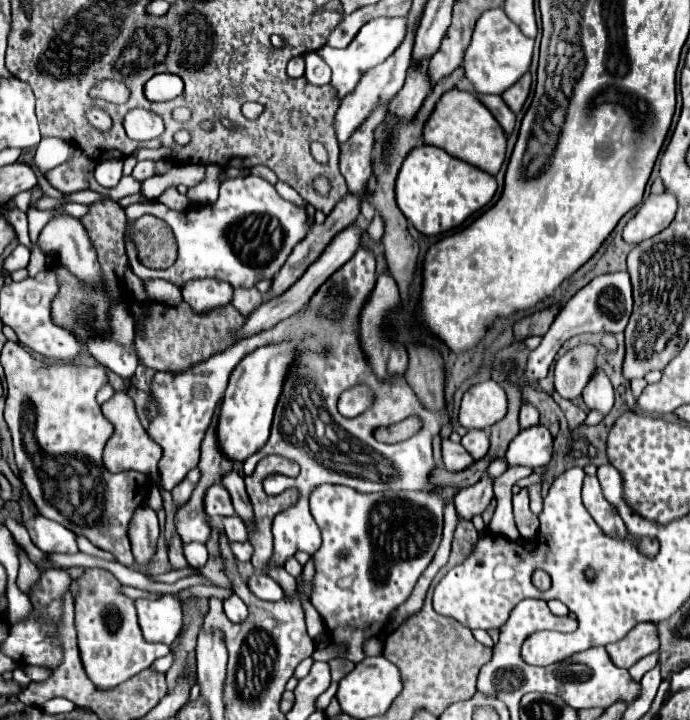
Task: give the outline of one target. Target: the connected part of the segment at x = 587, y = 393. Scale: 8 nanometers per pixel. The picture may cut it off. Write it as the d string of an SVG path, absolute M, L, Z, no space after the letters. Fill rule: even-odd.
M602 370L596 372L594 378L588 382L582 398L590 410L598 410L604 416L610 412L614 404L614 390L608 376Z

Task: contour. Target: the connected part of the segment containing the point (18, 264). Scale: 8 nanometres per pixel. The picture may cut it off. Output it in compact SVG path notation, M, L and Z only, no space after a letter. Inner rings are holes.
M18 244L18 246L14 248L14 252L4 260L4 270L6 270L6 272L14 272L14 270L18 270L18 268L26 268L28 258L30 258L30 250L28 250L26 246Z

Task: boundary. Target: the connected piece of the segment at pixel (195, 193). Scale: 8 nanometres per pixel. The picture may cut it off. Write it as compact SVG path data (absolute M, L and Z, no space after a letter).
M206 166L206 176L200 184L188 188L188 198L192 202L200 202L200 204L210 204L218 198L218 188L220 188L220 172L222 168L220 166Z

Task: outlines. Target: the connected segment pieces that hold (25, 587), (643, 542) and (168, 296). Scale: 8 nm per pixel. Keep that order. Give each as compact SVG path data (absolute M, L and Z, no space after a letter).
M20 550L20 572L18 572L18 588L24 592L24 594L30 594L34 584L40 582L40 576L42 576L42 570L38 566L34 566L28 556L24 554L24 550Z
M641 538L638 540L638 546L640 546L640 552L646 554L646 556L652 558L659 550L659 542L650 538Z
M146 280L144 288L146 288L146 294L148 294L150 300L166 302L170 306L176 306L176 304L182 302L180 288L174 286L172 282L166 282L166 280Z

